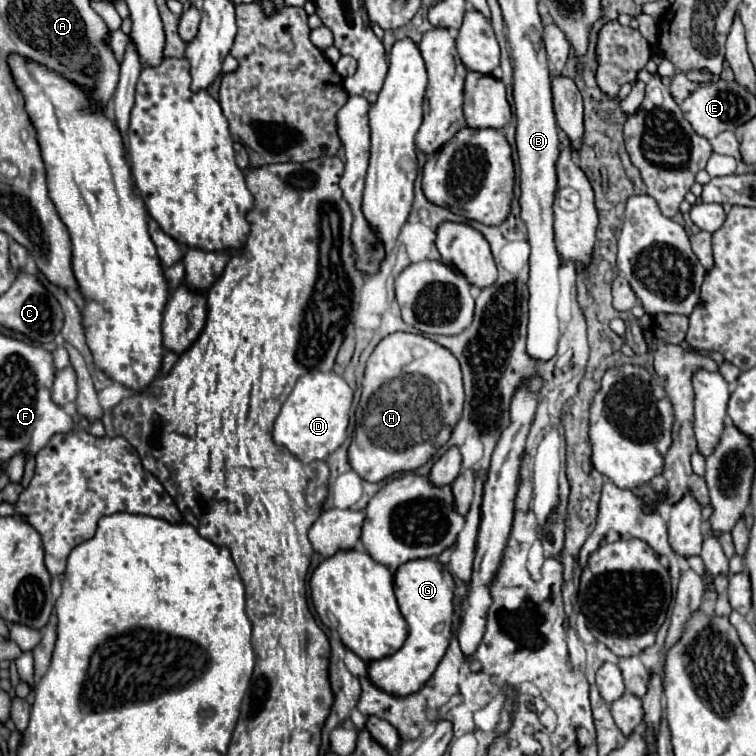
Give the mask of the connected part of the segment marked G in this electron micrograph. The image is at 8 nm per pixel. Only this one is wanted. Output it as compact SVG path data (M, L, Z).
M430 558L410 560L396 570L394 592L400 612L408 624L408 636L398 652L382 660L366 662L366 668L368 668L368 678L376 688L402 698L418 692L428 682L428 678L434 674L438 662L442 660L448 648L452 636L452 614L454 614L452 606L454 580L450 572L436 560Z

